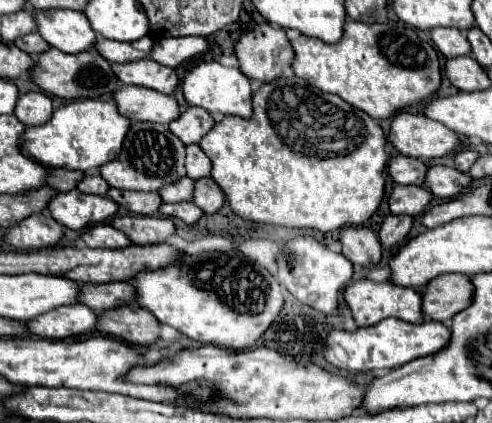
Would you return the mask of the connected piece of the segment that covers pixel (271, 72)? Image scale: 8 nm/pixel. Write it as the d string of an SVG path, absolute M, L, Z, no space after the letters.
M264 22L258 24L254 30L246 30L240 34L240 38L234 44L234 54L238 58L240 64L240 72L248 78L260 80L260 82L272 82L280 76L282 66L290 66L292 58L294 58L294 50L284 34L284 30L274 28L272 24Z

